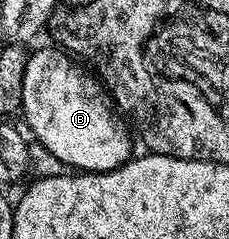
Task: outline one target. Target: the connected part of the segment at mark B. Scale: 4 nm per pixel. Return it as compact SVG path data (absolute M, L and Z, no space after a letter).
M54 47L31 50L26 60L21 114L26 115L29 134L34 134L33 138L42 143L48 153L60 157L67 168L93 173L124 166L132 158L127 124L116 114L103 84L65 50Z

